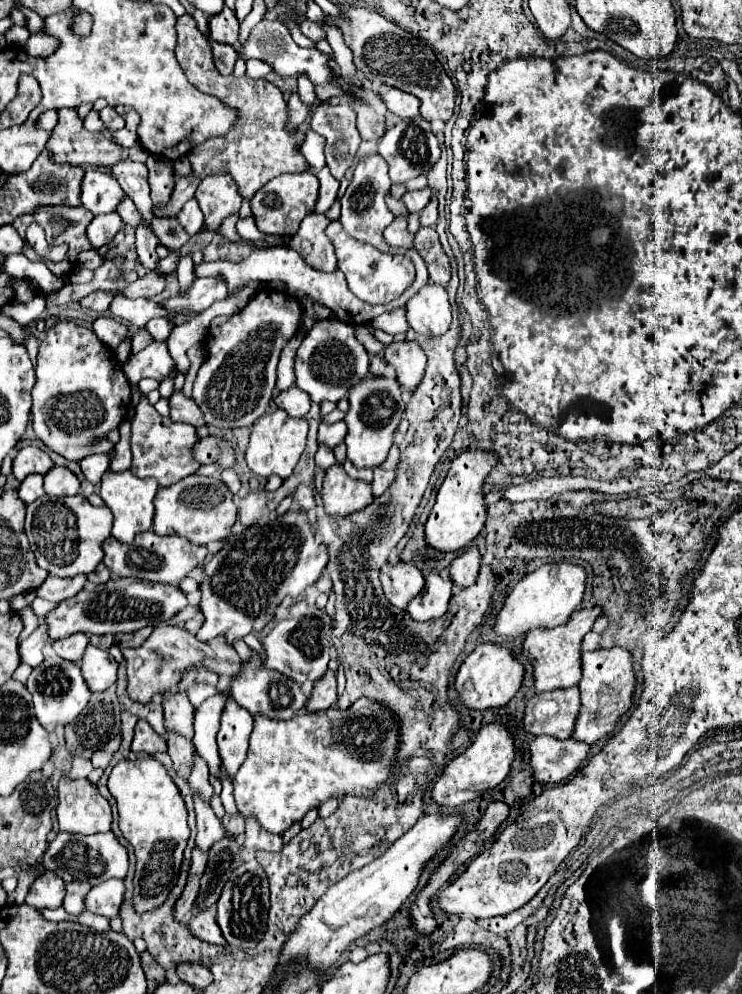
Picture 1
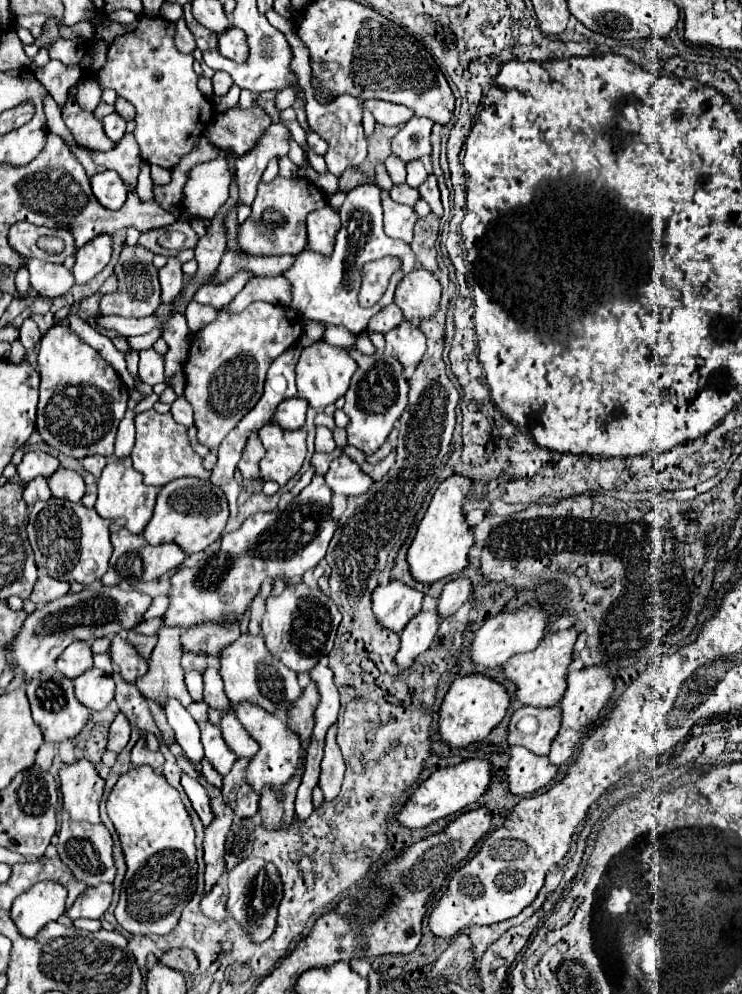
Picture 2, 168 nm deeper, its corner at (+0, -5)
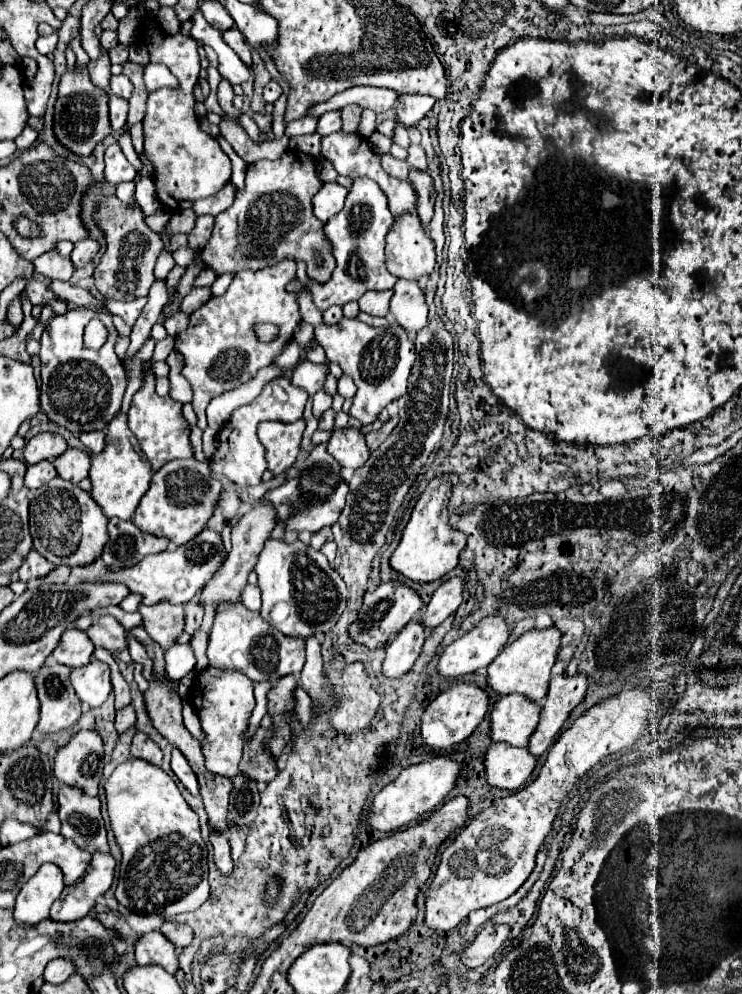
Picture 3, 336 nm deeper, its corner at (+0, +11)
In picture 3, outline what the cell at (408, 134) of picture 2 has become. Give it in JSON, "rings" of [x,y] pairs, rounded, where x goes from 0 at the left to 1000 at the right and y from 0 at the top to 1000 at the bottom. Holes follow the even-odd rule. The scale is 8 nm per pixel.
{"rings":[[[540,95],[535,101],[535,123],[546,129],[559,127],[581,109],[586,101],[581,97],[567,97],[567,95]]]}

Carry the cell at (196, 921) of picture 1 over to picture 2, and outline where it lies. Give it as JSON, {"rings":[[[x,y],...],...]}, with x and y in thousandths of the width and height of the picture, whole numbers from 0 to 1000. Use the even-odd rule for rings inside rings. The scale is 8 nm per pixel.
{"rings":[[[301,883],[284,893],[284,897],[279,897],[274,901],[268,913],[271,913],[271,918],[279,924],[284,924],[290,928],[301,928],[303,926],[306,918],[303,918],[303,885]]]}

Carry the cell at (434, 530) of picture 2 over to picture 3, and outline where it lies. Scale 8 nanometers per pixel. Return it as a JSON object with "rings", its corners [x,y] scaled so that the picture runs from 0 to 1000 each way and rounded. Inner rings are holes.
{"rings":[[[605,479],[586,481],[584,485],[575,487],[575,491],[565,499],[565,503],[554,515],[554,523],[549,525],[549,529],[543,533],[538,549],[532,551],[532,555],[524,561],[527,571],[557,586],[575,588],[575,586],[586,586],[586,584],[597,581],[616,569],[619,557],[627,551],[627,537],[621,537],[605,529],[605,517],[594,517],[605,505],[608,491],[611,489],[608,489]]]}

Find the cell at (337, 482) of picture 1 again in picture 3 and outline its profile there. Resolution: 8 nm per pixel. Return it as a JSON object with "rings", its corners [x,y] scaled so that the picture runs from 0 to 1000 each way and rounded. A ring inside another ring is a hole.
{"rings":[[[460,431],[449,433],[443,449],[443,457],[468,471],[487,471],[497,461],[497,451],[492,447],[492,439],[481,431]]]}

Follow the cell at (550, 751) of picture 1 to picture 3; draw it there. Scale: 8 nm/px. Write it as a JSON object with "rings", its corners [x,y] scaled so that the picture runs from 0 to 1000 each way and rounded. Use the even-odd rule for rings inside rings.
{"rings":[[[681,746],[659,748],[654,757],[654,785],[670,795],[699,795],[721,773],[724,763],[710,753],[691,753]]]}

